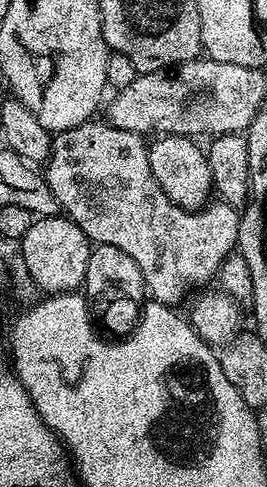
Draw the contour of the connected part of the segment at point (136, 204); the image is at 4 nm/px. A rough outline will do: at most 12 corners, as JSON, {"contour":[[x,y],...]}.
{"contour":[[138,132],[58,133],[45,175],[91,240],[179,306],[239,243],[240,209],[165,198]]}

